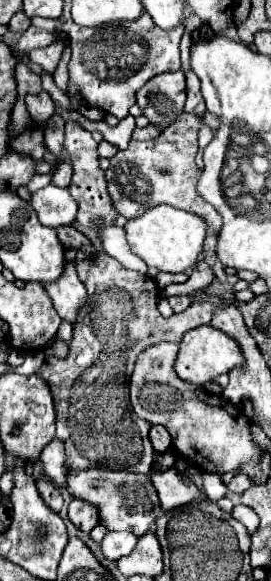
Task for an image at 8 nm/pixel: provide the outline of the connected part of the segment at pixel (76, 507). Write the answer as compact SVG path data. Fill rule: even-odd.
M73 499L69 503L69 519L75 527L79 527L81 531L89 533L95 525L97 525L97 509L93 509L89 503Z

